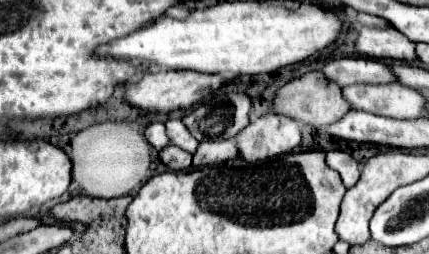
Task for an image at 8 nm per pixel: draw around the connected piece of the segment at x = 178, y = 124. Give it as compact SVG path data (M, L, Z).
M169 119L165 125L167 125L167 133L169 133L169 139L173 145L179 145L181 149L195 153L199 141L189 133L189 129L185 129L181 119Z

